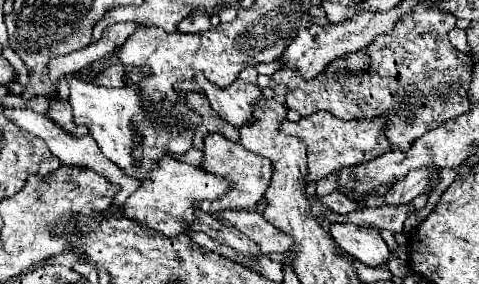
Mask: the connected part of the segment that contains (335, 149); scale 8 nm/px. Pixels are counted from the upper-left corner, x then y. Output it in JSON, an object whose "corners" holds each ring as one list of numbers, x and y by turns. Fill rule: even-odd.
{"corners":[[317,111,309,117,301,117,297,123,285,121,283,133,299,137,309,151,309,181,325,179,327,175,337,173,343,167,351,167,357,163,371,161,385,151,391,151,393,145,389,143,385,135,385,117,377,119,353,119,343,121,335,115,329,115,327,111]]}

